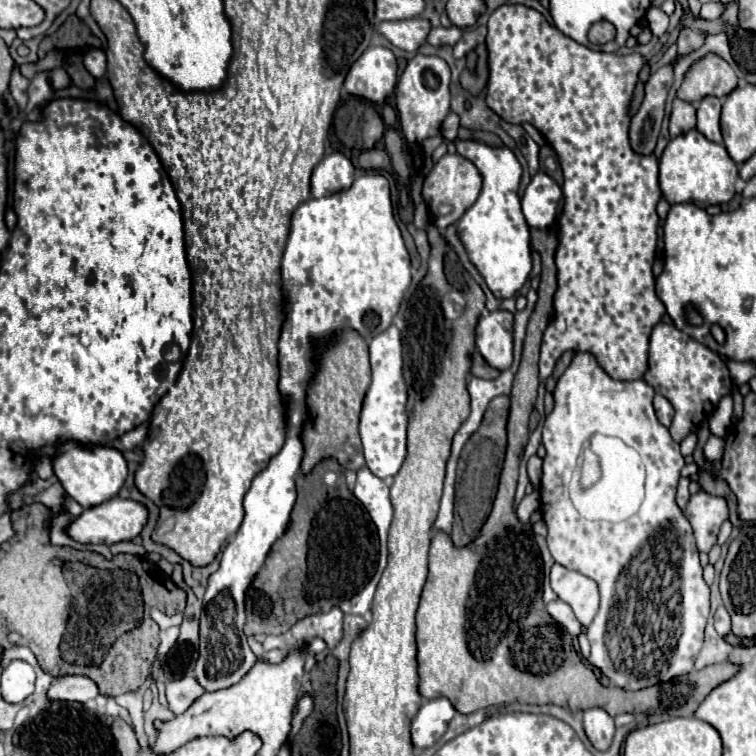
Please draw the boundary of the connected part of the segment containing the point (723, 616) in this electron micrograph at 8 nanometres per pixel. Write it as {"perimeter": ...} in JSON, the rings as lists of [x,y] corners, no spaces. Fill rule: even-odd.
{"perimeter":[[[723,606],[717,608],[717,612],[715,612],[715,630],[721,636],[727,636],[731,632],[731,620],[729,620],[729,614],[727,614],[727,610]]]}

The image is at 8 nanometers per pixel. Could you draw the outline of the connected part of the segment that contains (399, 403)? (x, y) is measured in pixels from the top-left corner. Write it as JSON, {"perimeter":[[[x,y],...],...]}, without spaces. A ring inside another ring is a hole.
{"perimeter":[[[391,324],[385,332],[375,336],[369,344],[373,380],[365,394],[363,412],[361,412],[361,440],[365,450],[367,468],[379,476],[395,476],[405,460],[405,426],[407,426],[407,386],[403,380],[403,356],[401,356],[401,332]]]}

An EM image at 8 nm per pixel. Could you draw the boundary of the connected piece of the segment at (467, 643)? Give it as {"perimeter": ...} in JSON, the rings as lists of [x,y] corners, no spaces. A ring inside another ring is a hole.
{"perimeter":[[[553,222],[545,230],[531,230],[531,246],[541,254],[543,270],[541,270],[541,284],[539,284],[539,300],[537,306],[529,318],[527,326],[527,338],[523,346],[523,358],[519,372],[515,374],[513,390],[511,390],[511,410],[509,410],[509,422],[507,422],[507,452],[505,462],[499,478],[499,490],[497,498],[493,502],[493,510],[487,518],[487,522],[481,528],[481,536],[471,542],[465,548],[455,548],[451,544],[449,536],[443,536],[443,532],[435,532],[431,538],[431,550],[429,550],[429,578],[421,594],[419,610],[416,612],[416,645],[417,664],[419,664],[419,694],[423,698],[437,698],[445,696],[453,704],[453,708],[459,714],[471,714],[487,706],[503,706],[503,704],[549,704],[549,686],[551,686],[551,704],[563,706],[571,712],[577,710],[589,710],[589,708],[603,708],[609,712],[609,716],[625,714],[625,712],[641,712],[641,714],[669,714],[669,716],[693,716],[697,706],[705,700],[705,696],[719,686],[721,682],[729,680],[737,666],[725,662],[707,666],[703,670],[695,670],[685,676],[677,676],[669,684],[657,684],[651,688],[643,688],[639,692],[623,692],[621,688],[603,688],[599,680],[595,678],[593,670],[585,666],[577,652],[573,650],[571,636],[565,632],[559,632],[555,626],[557,622],[551,620],[549,612],[545,610],[545,604],[541,600],[543,594],[543,560],[539,556],[537,546],[531,538],[529,524],[521,524],[513,510],[515,500],[515,488],[517,488],[517,468],[523,454],[523,448],[529,440],[529,414],[533,410],[535,398],[537,398],[537,386],[539,386],[539,348],[543,340],[543,332],[549,324],[549,316],[553,312],[553,294],[557,290],[557,266],[555,266],[555,250],[559,244],[559,224]],[[503,594],[515,594],[515,620],[513,620],[513,602],[511,596]]]}

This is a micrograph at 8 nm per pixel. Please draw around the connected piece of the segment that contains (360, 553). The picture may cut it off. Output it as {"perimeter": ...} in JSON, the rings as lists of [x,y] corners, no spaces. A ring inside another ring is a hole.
{"perimeter":[[[323,472],[297,476],[297,502],[289,530],[271,546],[263,568],[245,594],[245,634],[283,634],[305,616],[341,608],[345,614],[365,614],[379,584],[379,538],[367,510],[347,490],[343,474],[335,486],[323,482]]]}

